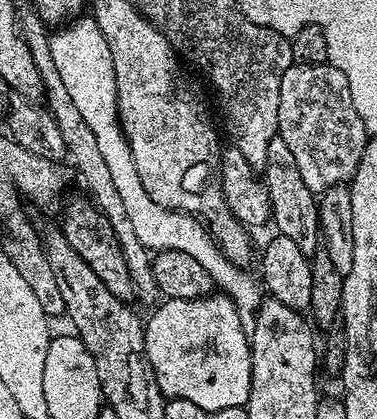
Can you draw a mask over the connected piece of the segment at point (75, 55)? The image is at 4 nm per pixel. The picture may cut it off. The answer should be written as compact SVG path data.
M72 27L61 28L57 32L61 33L52 41L52 65L56 68L57 75L60 76L57 77L58 83L69 91L71 98L74 99L75 106L78 107L79 114L86 119L86 123L90 125L94 131L95 138L98 139L99 150L102 151L106 164L110 167L110 175L114 178L114 187L118 191L118 195L122 195L122 203L125 205L126 215L134 227L134 235L138 235L138 239L149 251L159 251L161 249L183 251L185 255L191 255L192 258L198 259L198 263L202 263L202 267L206 267L206 271L212 277L213 286L223 296L228 297L236 304L238 319L242 323L242 327L249 335L252 334L254 323L256 322L256 312L260 310L260 302L262 300L262 289L258 284L257 278L255 276L252 278L247 273L249 271L247 268L235 265L235 263L224 256L220 246L216 244L211 232L206 228L205 222L204 225L200 222L203 220L197 219L191 213L164 209L158 203L154 203L154 199L150 199L150 195L146 195L146 191L142 187L142 179L138 179L138 171L134 167L134 155L130 155L128 140L124 138L120 119L114 108L114 82L112 80L110 47L106 47L106 39L100 29L95 27L89 27L89 29L68 28Z

